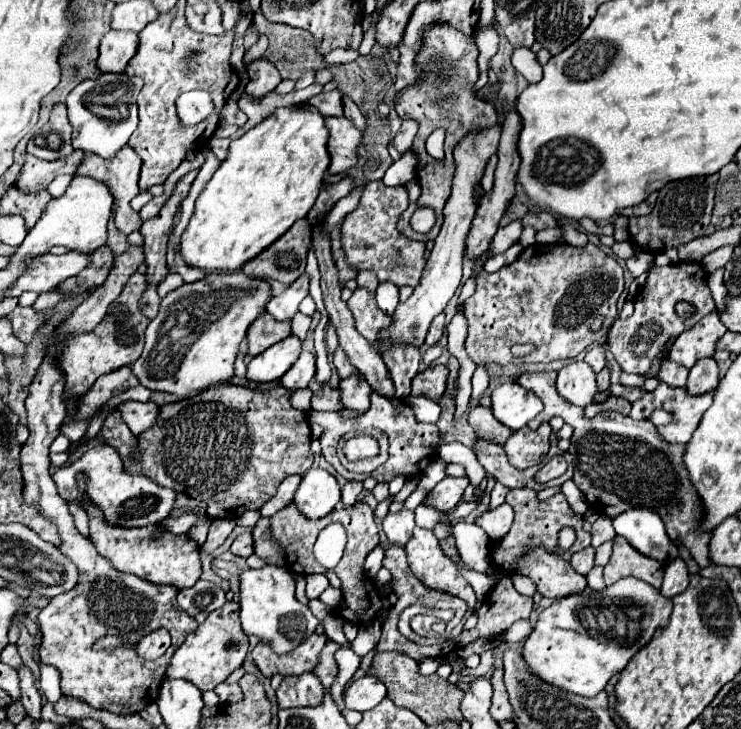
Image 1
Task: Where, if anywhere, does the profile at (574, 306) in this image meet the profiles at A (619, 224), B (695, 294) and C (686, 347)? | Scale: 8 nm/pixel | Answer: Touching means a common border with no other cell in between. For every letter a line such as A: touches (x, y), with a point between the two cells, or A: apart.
A: apart
B: touches (609, 329)
C: apart

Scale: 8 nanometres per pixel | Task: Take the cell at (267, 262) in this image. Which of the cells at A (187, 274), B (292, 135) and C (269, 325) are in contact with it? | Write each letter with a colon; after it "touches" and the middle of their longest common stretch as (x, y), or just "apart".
A: apart
B: touches (272, 242)
C: apart

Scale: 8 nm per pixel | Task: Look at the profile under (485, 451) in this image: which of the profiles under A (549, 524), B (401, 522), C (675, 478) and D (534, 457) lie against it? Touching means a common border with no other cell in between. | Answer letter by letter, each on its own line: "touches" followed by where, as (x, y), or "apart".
A: touches (527, 488)
B: apart
C: touches (573, 472)
D: touches (513, 465)

